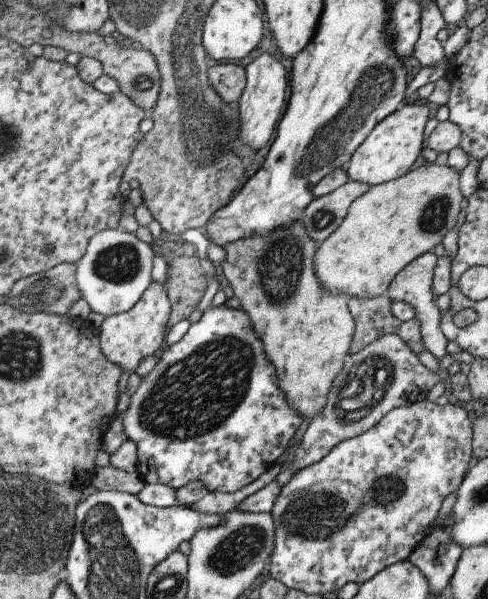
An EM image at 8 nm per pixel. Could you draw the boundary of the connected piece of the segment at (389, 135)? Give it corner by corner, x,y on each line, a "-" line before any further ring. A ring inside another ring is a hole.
413,101
389,113
371,129
350,156
350,164
346,171
348,179
373,186
404,175
419,162
426,121
428,108

